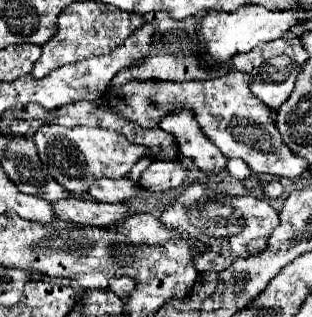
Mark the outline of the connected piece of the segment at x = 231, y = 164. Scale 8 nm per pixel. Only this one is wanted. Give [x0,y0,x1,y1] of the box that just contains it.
[228,158,251,178]

